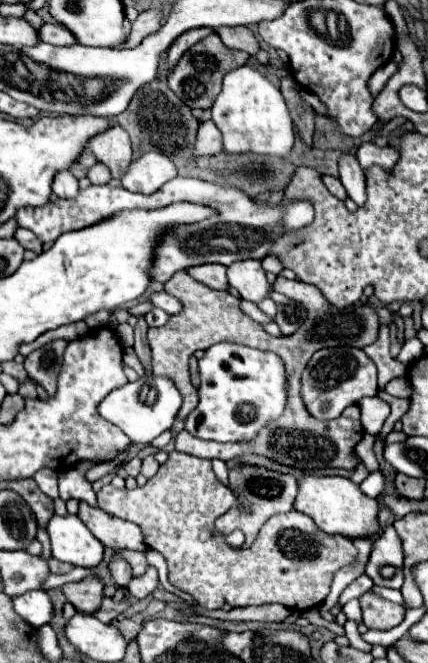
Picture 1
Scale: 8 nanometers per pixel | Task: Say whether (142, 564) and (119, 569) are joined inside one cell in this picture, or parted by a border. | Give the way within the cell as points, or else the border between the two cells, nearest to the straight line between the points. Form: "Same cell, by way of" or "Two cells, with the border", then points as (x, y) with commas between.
Two cells, with the border (118, 555), (122, 556), (126, 561), (128, 561), (133, 576)

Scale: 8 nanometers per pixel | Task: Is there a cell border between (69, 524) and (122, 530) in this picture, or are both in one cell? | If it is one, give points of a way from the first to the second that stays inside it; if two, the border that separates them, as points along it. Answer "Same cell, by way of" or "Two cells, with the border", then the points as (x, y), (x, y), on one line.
Two cells, with the border (77, 514), (82, 523), (90, 529), (92, 535), (105, 546)

